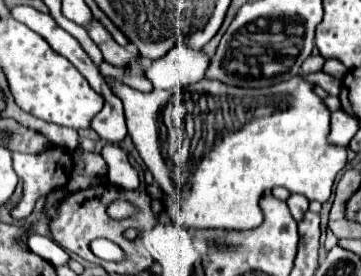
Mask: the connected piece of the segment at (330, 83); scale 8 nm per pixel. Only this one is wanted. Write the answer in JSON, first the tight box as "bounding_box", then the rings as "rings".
{"bounding_box":[305,72,341,96],"rings":[[[315,72],[315,74],[305,74],[305,78],[313,84],[319,84],[327,94],[331,96],[339,96],[339,90],[341,90],[341,82],[325,72]]]}

